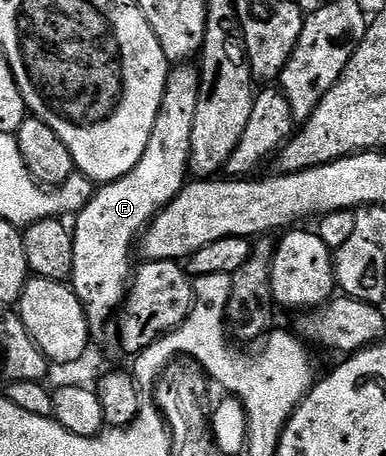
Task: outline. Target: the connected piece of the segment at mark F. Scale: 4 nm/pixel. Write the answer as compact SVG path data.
M177 64L169 71L169 82L165 85L161 111L155 116L155 128L151 128L151 140L147 140L147 152L135 164L127 176L114 182L104 183L90 198L89 203L76 215L77 226L72 227L75 244L75 264L71 285L77 298L85 306L89 325L94 331L101 330L114 317L115 311L124 303L129 289L131 275L135 270L135 247L146 226L165 209L187 184L189 173L189 152L191 150L191 128L195 128L195 107L199 104L201 75L196 65Z

